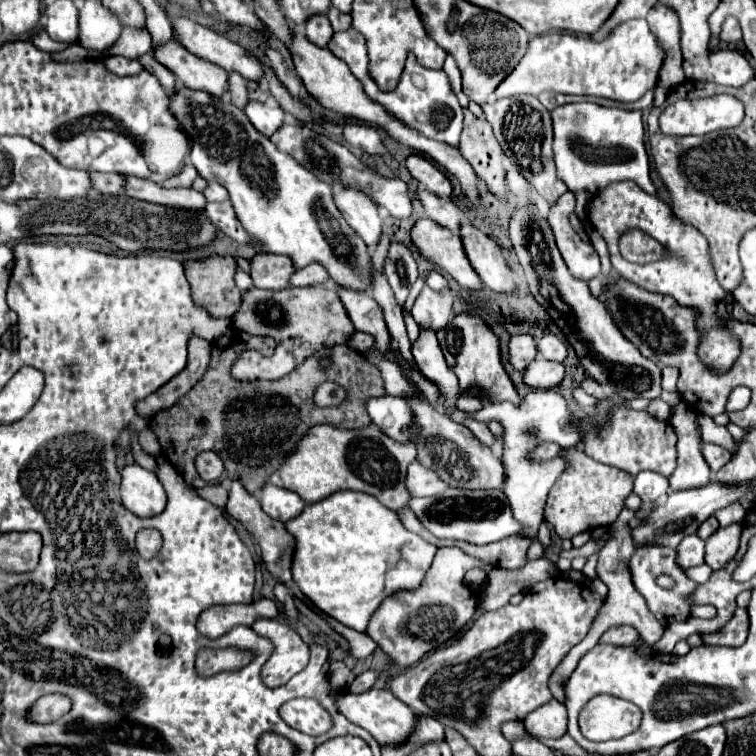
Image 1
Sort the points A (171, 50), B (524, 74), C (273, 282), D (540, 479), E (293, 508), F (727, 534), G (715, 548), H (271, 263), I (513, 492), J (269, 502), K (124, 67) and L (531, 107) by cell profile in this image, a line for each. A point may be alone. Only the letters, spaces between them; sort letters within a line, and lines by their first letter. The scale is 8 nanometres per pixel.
A
B
C H
D I
E J
F G
K
L

